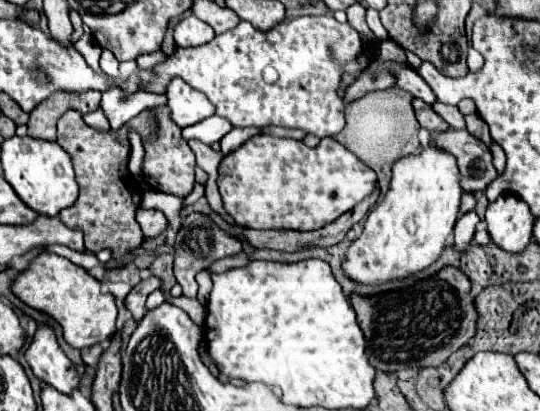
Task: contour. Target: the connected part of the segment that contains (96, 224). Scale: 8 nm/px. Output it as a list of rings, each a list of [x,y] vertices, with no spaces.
[[[77,109],[63,113],[57,123],[57,141],[71,155],[79,183],[77,201],[71,207],[61,209],[59,219],[67,227],[83,231],[87,251],[97,253],[109,247],[115,251],[115,259],[119,259],[125,251],[139,249],[143,243],[143,233],[139,229],[139,223],[135,221],[135,211],[141,205],[141,189],[129,187],[133,177],[127,169],[127,163],[131,155],[129,131],[137,131],[143,141],[147,141],[147,137],[155,137],[155,125],[151,125],[149,115],[151,109],[145,109],[117,131],[99,131],[95,127],[89,127]]]

